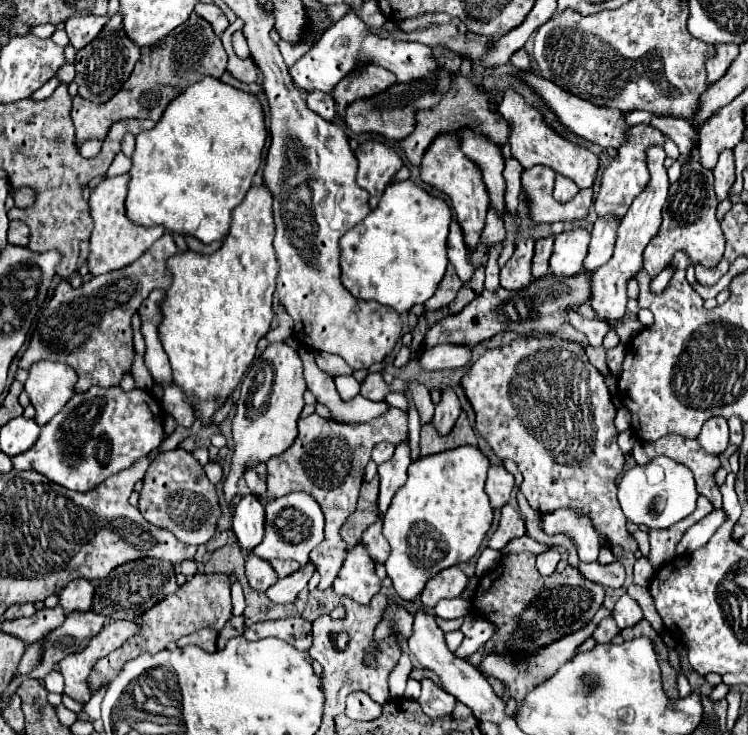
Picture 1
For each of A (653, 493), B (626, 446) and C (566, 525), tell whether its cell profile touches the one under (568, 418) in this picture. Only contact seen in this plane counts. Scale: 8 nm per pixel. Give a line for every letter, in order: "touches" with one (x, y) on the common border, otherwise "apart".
A: touches (618, 500)
B: touches (618, 445)
C: touches (578, 511)

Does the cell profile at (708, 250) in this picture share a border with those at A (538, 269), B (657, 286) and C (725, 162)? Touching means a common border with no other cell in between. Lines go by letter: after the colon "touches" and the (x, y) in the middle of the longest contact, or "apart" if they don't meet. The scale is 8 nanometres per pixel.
A: apart
B: touches (661, 271)
C: touches (713, 187)

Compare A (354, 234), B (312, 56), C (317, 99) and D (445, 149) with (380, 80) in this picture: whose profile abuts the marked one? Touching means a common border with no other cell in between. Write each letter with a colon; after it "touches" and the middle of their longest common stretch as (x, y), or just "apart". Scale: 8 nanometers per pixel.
A: apart
B: touches (386, 69)
C: touches (334, 104)
D: apart

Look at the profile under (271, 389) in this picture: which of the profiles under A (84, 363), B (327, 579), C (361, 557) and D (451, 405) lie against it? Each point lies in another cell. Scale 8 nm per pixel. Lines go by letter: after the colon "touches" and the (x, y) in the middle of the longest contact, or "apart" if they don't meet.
A: apart
B: touches (289, 445)
C: apart
D: apart

